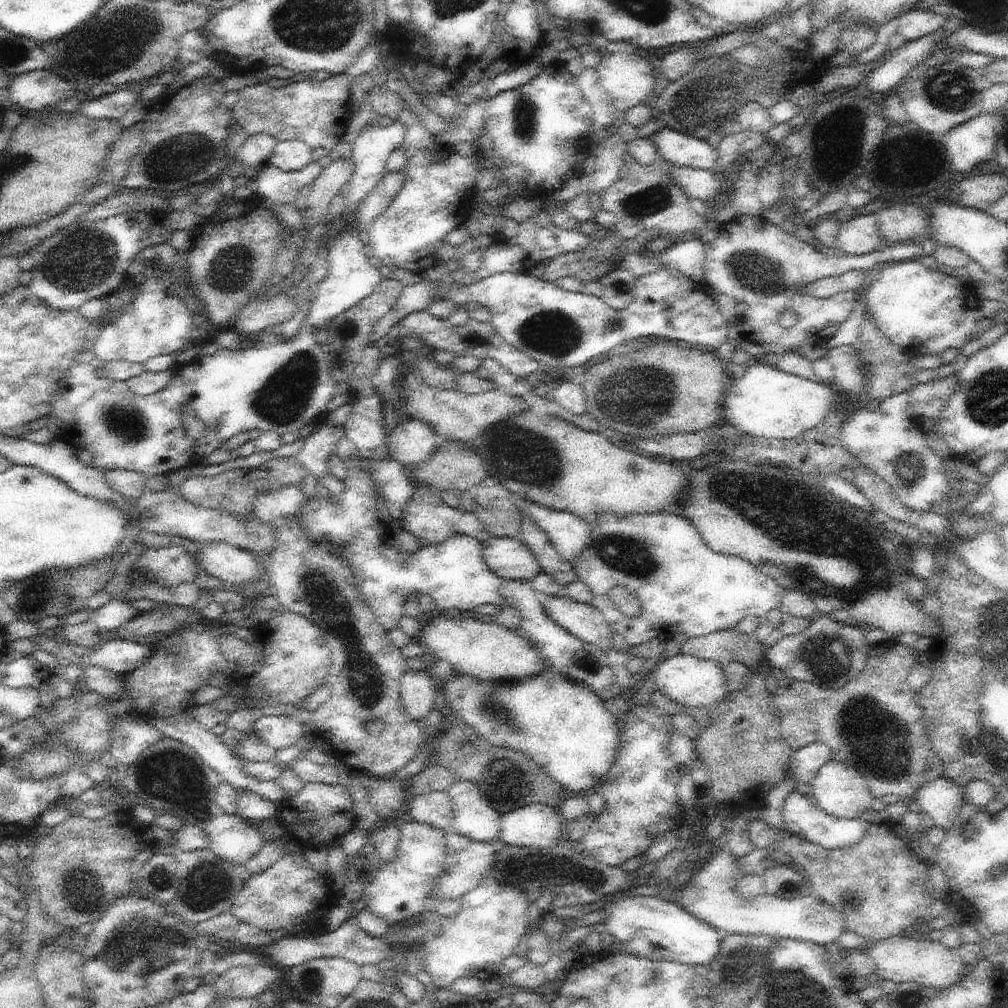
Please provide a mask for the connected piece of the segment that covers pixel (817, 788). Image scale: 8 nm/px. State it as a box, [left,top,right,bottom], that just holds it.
[811,761,875,819]

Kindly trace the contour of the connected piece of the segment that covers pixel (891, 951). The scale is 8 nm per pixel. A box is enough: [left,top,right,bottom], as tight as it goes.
[868,934,968,990]

